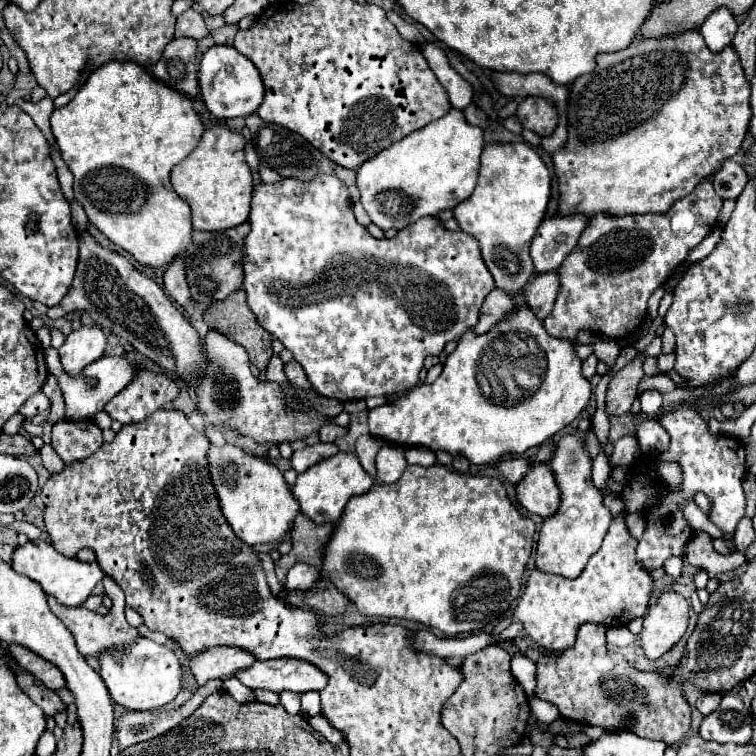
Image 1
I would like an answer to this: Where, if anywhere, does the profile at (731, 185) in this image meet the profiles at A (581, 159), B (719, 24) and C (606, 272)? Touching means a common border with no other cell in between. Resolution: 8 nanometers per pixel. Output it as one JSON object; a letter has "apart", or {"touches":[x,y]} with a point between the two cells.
{"A":{"touches":[720,165]},"B":"apart","C":{"touches":[715,190]}}

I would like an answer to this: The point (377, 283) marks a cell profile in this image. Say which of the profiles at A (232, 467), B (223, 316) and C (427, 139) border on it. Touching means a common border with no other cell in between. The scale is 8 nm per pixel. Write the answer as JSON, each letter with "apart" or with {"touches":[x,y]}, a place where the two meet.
{"A":"apart","B":{"touches":[255,315]},"C":{"touches":[415,221]}}

